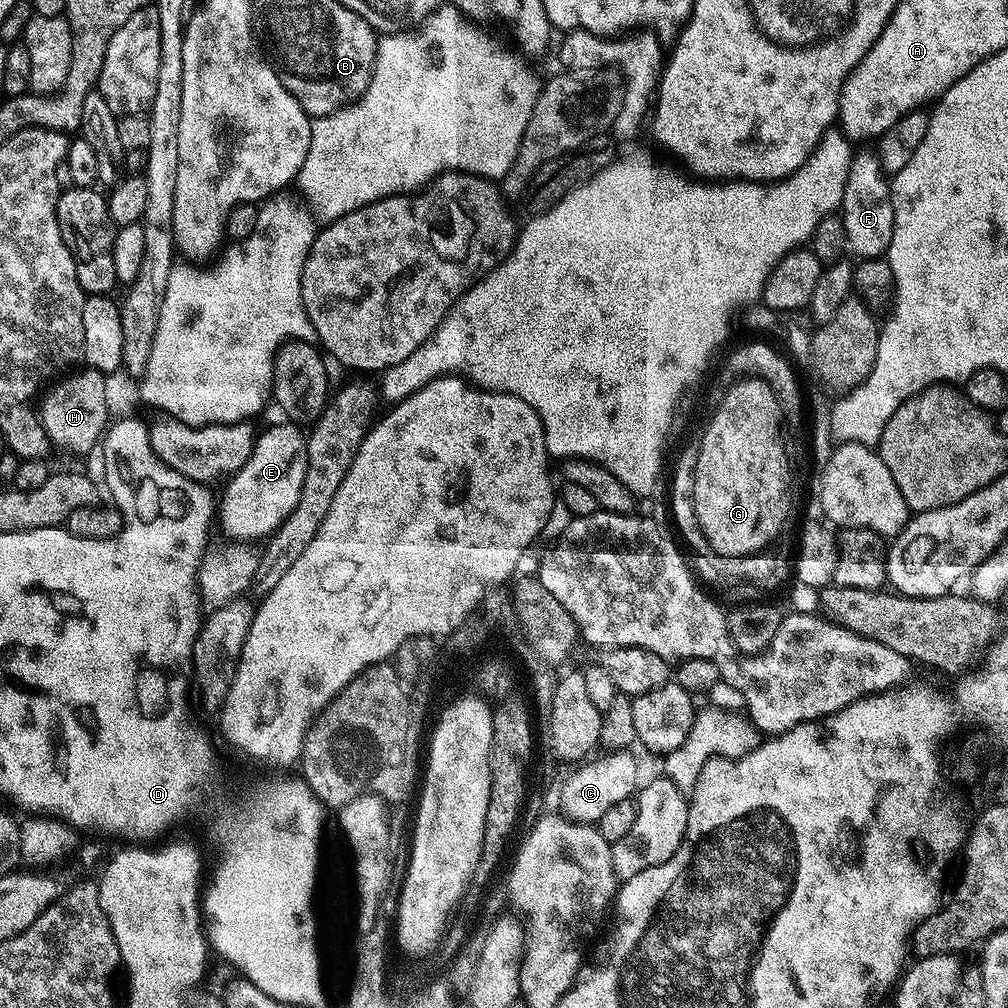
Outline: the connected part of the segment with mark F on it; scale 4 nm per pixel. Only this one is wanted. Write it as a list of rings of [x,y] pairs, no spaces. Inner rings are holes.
[[[857,151],[853,155],[838,212],[844,217],[848,247],[853,253],[857,252],[857,257],[880,258],[887,253],[894,234],[894,206],[889,177],[875,151]]]

